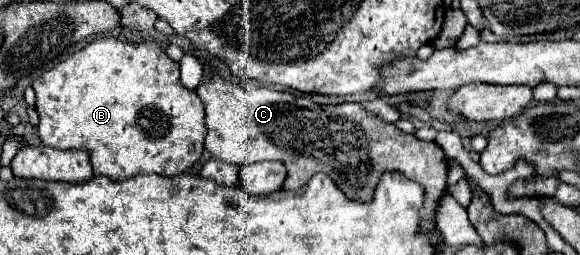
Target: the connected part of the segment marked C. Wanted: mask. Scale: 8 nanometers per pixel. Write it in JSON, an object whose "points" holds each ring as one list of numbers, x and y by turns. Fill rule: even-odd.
{"points":[[220,78,210,82,202,82,196,88,198,98,204,104,206,112,206,140,204,146,208,152,230,164,248,164,252,160,280,160,284,162,288,176,284,182,284,190,302,188,314,174,328,174,334,184,352,200,368,202,374,196,374,190,384,172,402,172,408,180,418,182,424,188,424,206,420,208,420,228,418,232,432,232,436,228,436,210,440,198,446,192,448,178,448,158,444,150,436,142,418,140,414,134,400,132,394,124,380,120,378,116,366,112,360,104,336,104,336,106,320,106,312,102,308,96,262,88,254,84,232,84]]}

